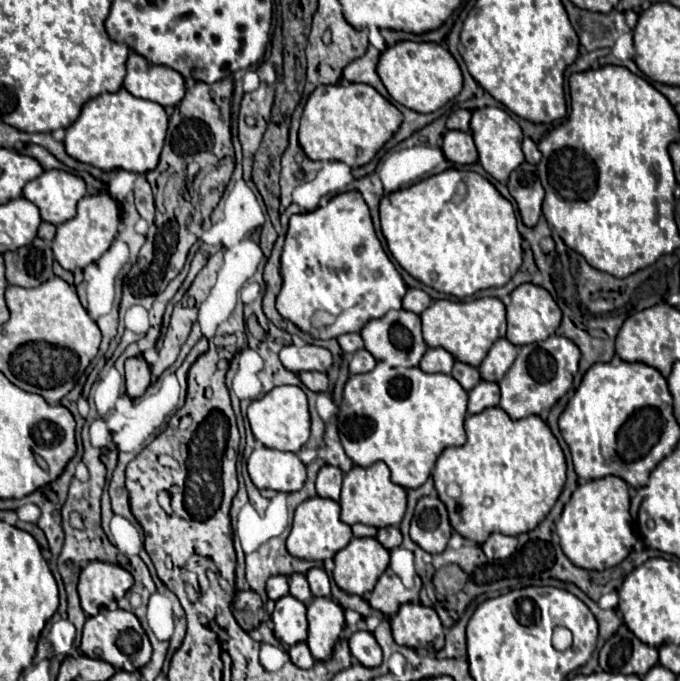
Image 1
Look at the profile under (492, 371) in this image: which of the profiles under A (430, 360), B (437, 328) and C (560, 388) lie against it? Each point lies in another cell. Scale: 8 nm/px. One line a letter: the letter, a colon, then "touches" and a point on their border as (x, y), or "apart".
A: apart
B: touches (489, 349)
C: touches (510, 365)

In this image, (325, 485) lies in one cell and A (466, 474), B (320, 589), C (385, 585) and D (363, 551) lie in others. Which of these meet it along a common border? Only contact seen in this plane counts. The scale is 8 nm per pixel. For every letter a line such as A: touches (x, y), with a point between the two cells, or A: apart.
A: apart
B: apart
C: apart
D: apart

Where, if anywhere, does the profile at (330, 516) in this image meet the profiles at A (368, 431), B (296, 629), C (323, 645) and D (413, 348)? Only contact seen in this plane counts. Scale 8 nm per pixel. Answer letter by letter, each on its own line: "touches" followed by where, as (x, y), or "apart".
A: apart
B: apart
C: apart
D: apart

